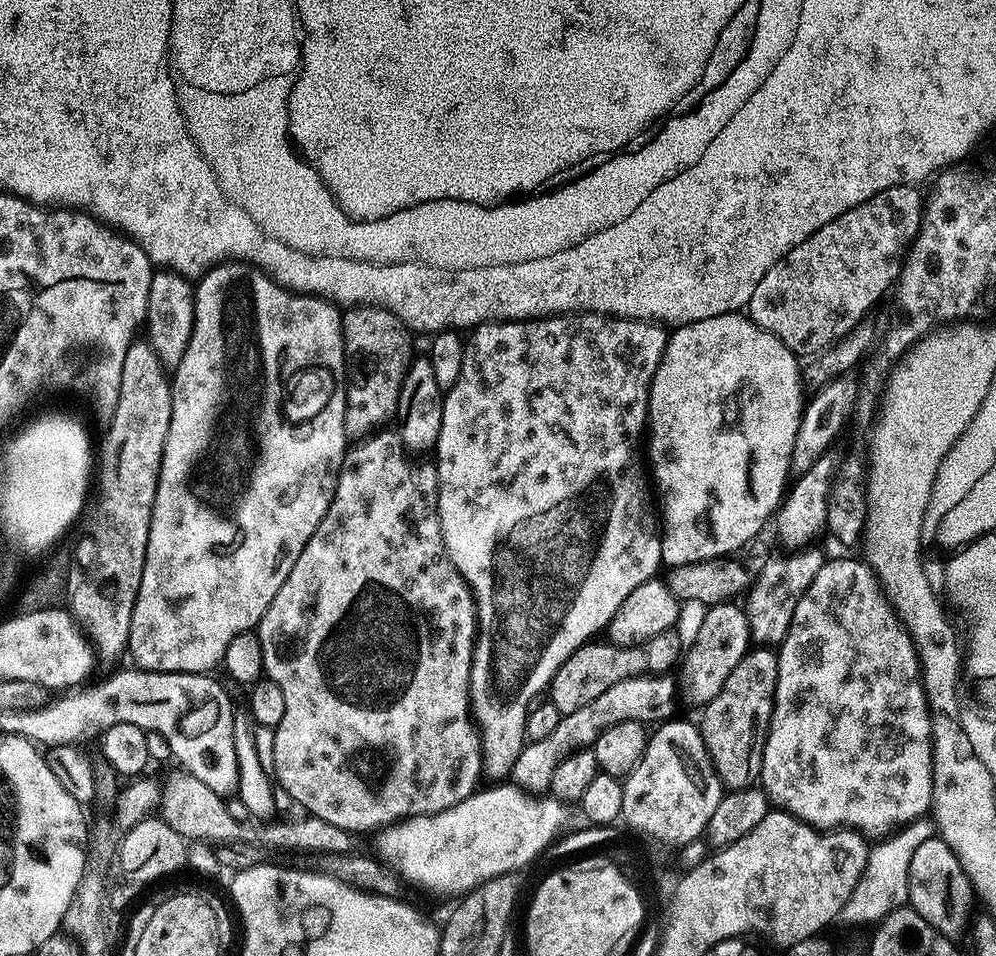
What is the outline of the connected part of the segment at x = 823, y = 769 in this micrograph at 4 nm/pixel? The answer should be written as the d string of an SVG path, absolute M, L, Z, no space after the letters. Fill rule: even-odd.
M825 559L813 580L794 607L792 621L785 638L778 645L776 657L776 692L772 701L772 716L763 737L758 784L777 809L803 820L817 830L855 830L865 837L888 838L897 830L919 820L932 805L932 724L926 692L918 679L918 657L911 636L890 611L883 595L872 589L873 575L868 566L852 560Z

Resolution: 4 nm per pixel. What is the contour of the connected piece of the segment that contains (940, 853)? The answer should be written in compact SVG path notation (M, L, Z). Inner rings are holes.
M933 836L922 842L911 855L907 892L909 907L912 907L940 935L954 940L967 926L972 904L974 905L972 883L966 878L957 856L939 836Z

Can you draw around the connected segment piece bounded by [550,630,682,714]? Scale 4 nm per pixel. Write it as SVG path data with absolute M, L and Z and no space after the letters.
M672 630L661 631L639 646L625 646L611 642L584 643L564 658L557 673L554 674L550 685L550 693L552 692L550 703L562 714L573 712L586 706L586 702L594 702L594 698L598 698L598 694L606 694L606 690L610 690L610 686L614 686L618 682L644 678L649 674L667 673L664 671L672 663L674 663L673 665L677 663L682 652L679 638L668 631Z

